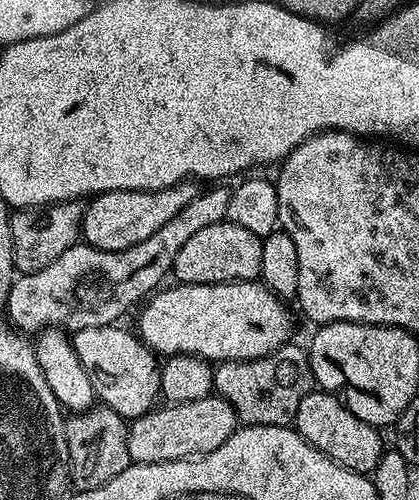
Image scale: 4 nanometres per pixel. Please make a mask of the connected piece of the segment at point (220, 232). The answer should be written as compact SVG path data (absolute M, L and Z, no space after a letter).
M222 222L215 226L207 226L198 230L183 245L179 254L175 254L172 275L182 284L228 284L235 280L257 280L261 275L259 258L263 258L261 249L262 237L251 234L251 230L243 230L243 226Z

